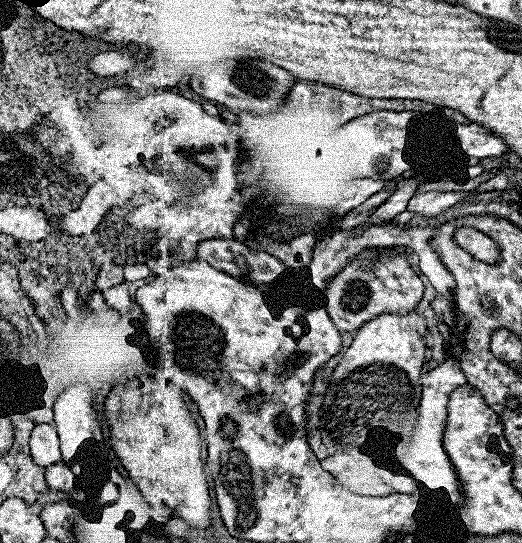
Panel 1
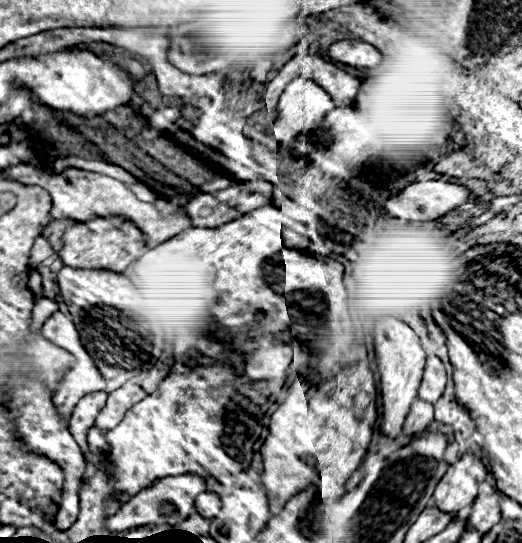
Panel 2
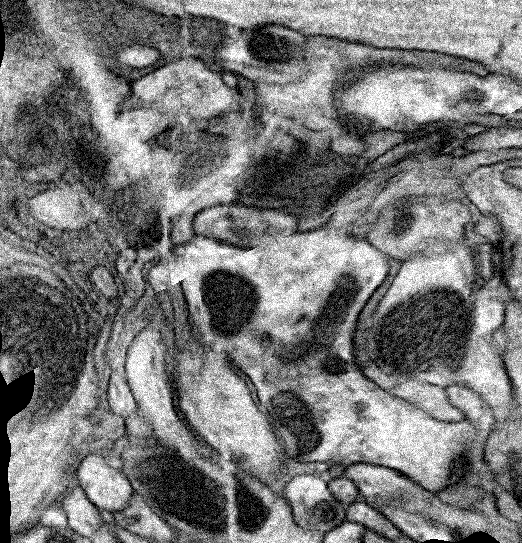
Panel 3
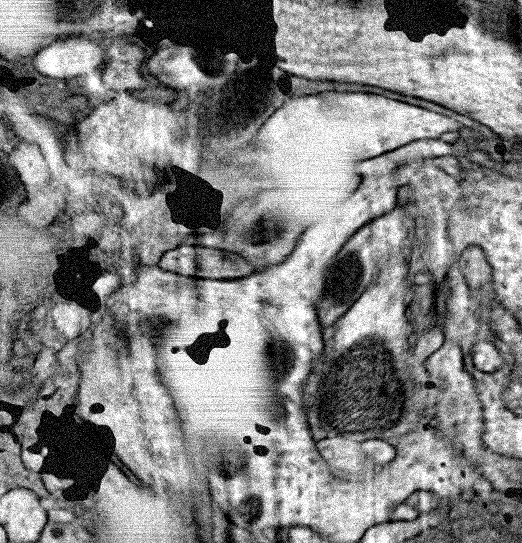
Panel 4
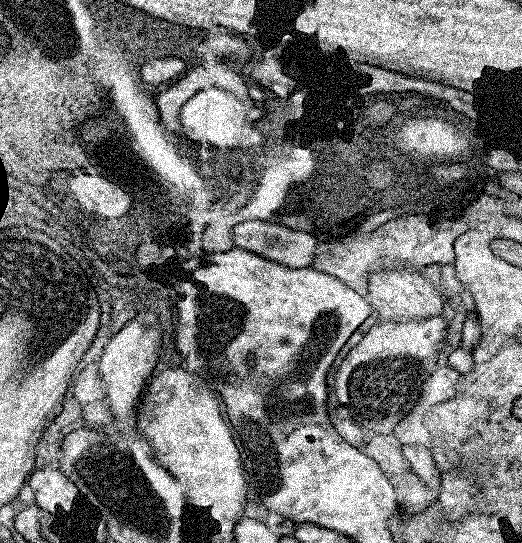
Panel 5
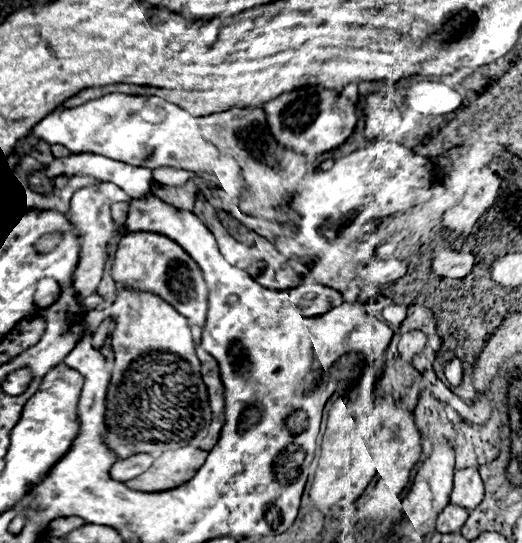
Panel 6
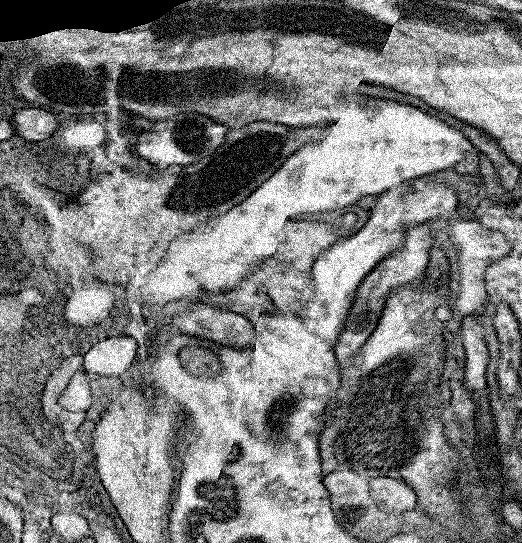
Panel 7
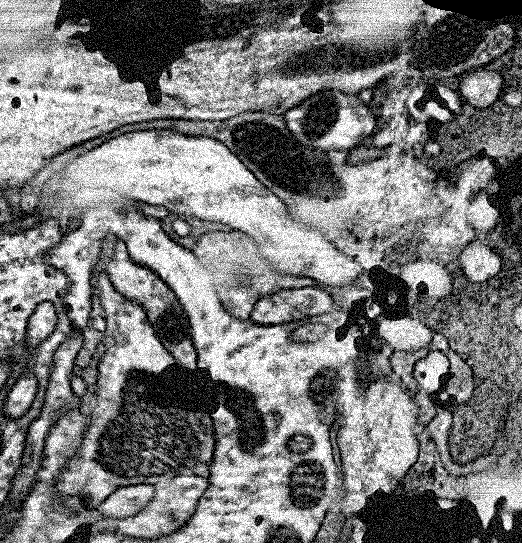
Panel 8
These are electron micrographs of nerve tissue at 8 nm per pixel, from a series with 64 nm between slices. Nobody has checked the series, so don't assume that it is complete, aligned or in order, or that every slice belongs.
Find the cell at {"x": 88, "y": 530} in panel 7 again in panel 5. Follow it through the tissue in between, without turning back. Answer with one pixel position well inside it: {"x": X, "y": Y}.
{"x": 90, "y": 387}

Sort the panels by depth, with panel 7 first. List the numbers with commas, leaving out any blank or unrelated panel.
7, 8, 4, 6, 1, 3, 2, 5

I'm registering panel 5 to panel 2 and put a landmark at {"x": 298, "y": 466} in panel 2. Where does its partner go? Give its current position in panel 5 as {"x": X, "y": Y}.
{"x": 207, "y": 489}

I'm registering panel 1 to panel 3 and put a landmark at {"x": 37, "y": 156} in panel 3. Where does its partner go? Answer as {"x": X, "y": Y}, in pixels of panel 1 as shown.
{"x": 17, "y": 176}

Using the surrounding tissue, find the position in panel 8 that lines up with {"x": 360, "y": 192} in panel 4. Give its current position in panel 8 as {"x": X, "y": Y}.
{"x": 162, "y": 240}

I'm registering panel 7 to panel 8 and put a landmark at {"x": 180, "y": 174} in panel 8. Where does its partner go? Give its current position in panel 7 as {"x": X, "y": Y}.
{"x": 350, "y": 155}

